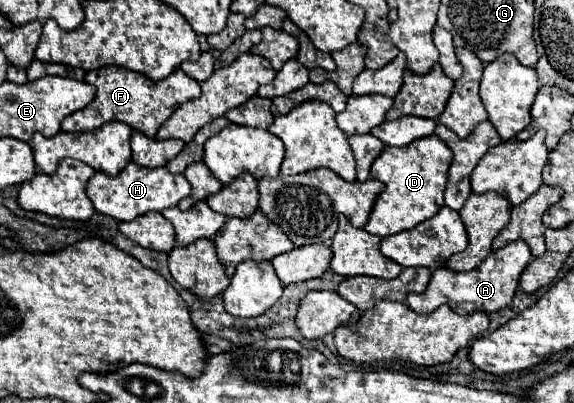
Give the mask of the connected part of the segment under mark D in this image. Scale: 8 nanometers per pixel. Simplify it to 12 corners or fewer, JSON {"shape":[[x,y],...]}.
{"shape":[[436,134],[386,146],[364,228],[384,238],[444,206],[452,152]]}

